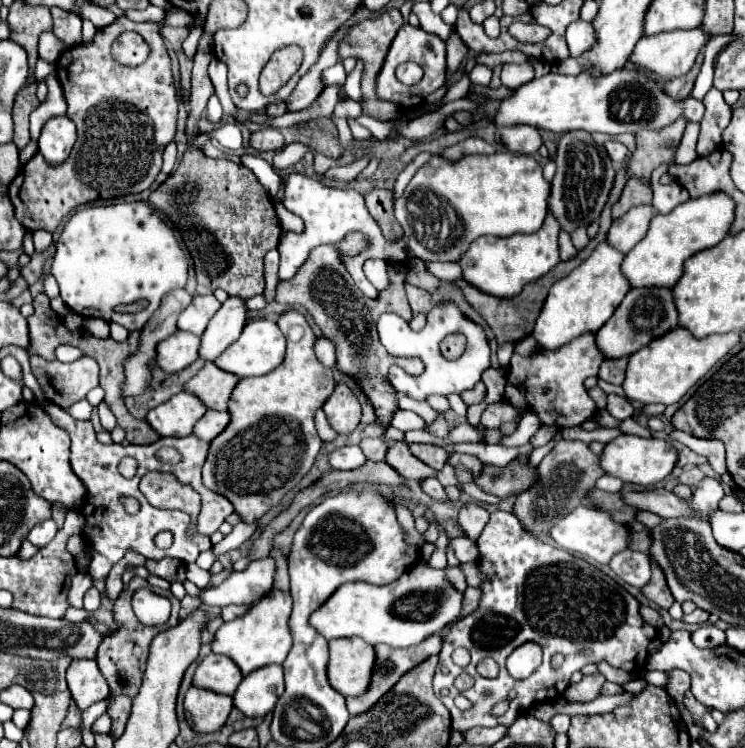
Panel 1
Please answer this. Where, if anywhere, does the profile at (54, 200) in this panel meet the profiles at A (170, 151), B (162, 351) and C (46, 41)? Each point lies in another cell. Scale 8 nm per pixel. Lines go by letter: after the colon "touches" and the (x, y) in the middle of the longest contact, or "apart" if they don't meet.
A: touches (162, 153)
B: apart
C: touches (60, 53)

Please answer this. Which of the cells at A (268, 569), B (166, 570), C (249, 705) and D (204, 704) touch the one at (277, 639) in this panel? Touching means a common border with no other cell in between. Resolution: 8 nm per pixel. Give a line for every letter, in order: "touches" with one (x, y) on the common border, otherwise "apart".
A: touches (262, 597)
B: apart
C: touches (262, 667)
D: apart

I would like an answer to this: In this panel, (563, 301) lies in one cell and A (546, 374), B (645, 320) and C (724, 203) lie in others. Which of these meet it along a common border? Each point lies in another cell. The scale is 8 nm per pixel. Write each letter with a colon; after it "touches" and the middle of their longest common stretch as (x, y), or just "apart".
A: touches (567, 342)
B: touches (613, 312)
C: touches (623, 274)

